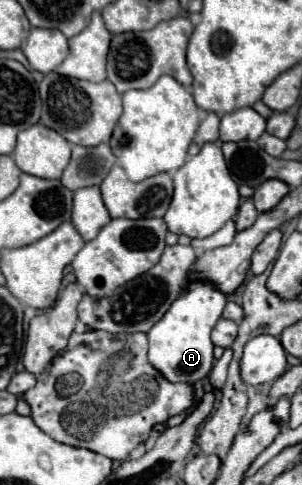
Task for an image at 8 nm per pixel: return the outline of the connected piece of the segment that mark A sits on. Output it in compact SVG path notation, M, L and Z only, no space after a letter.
M193 282L187 292L171 304L165 316L151 328L149 336L149 362L155 370L163 374L169 382L195 384L209 376L213 368L213 342L211 330L221 318L221 312L227 304L227 296L215 290L211 284Z

